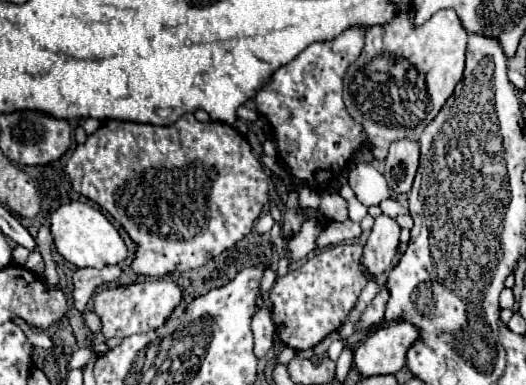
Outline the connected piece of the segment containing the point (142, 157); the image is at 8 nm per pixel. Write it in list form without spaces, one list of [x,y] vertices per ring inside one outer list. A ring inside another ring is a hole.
[[[183,114],[171,126],[107,120],[85,144],[75,148],[65,170],[73,188],[105,208],[137,244],[131,262],[133,272],[153,278],[175,270],[187,272],[199,268],[229,250],[251,232],[255,220],[269,202],[267,174],[247,138],[225,122],[197,122],[193,114]],[[135,194],[141,194],[141,200],[137,200],[137,216],[131,218],[131,196]]]

